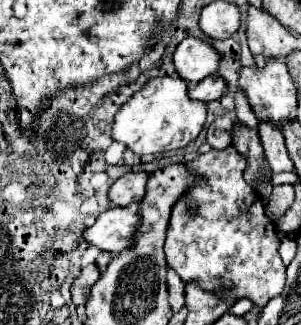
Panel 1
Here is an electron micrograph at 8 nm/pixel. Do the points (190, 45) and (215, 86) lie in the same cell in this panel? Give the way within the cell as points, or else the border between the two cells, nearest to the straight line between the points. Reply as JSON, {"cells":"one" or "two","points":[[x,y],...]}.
{"cells":"two","points":[[190,85],[198,84],[200,83],[200,81],[202,81],[202,79],[206,79],[206,77],[209,77],[210,75],[218,74]]}

